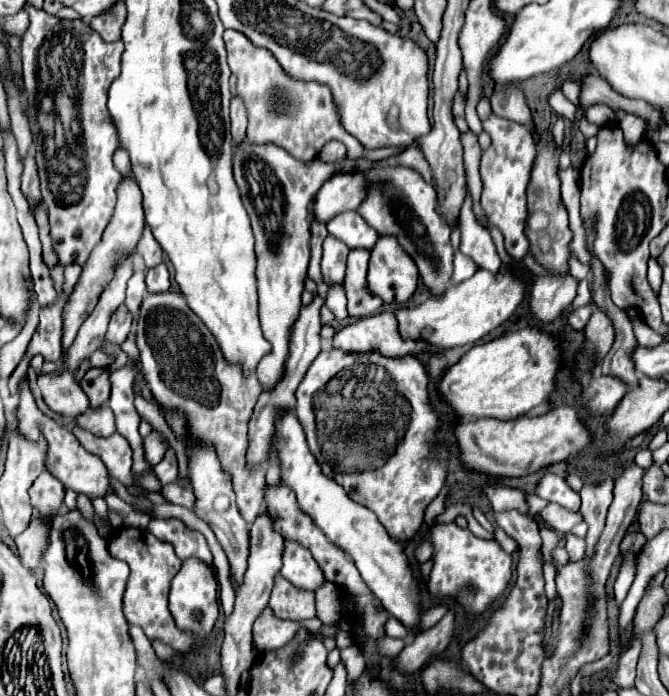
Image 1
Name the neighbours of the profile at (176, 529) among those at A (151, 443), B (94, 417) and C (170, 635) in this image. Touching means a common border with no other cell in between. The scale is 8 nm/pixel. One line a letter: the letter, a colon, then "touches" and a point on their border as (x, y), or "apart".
A: apart
B: apart
C: touches (165, 542)

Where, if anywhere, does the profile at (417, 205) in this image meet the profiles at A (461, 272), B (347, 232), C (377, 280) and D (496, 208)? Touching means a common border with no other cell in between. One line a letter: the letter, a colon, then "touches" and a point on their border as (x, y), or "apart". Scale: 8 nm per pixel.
A: touches (452, 268)
B: touches (367, 223)
C: touches (406, 253)
D: apart

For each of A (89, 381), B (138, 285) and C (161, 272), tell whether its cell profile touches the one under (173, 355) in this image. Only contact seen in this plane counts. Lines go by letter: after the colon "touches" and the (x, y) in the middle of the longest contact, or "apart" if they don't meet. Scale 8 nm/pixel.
A: apart
B: touches (140, 304)
C: touches (159, 292)

